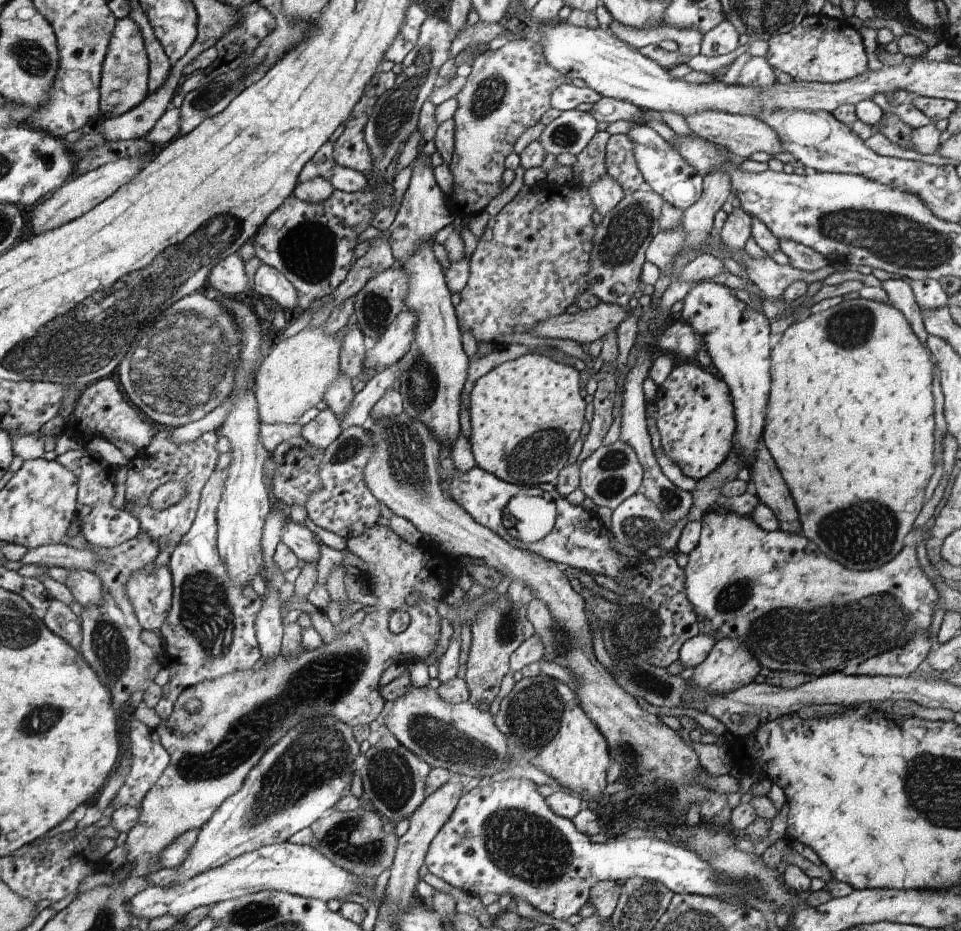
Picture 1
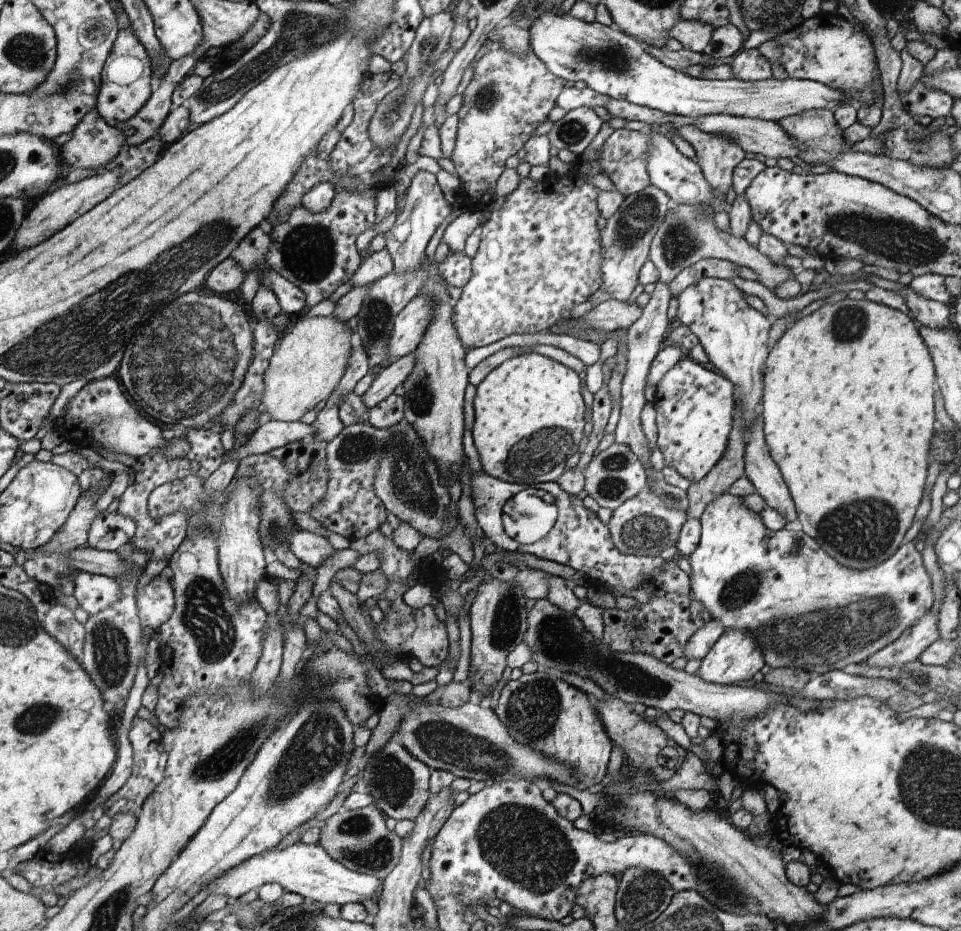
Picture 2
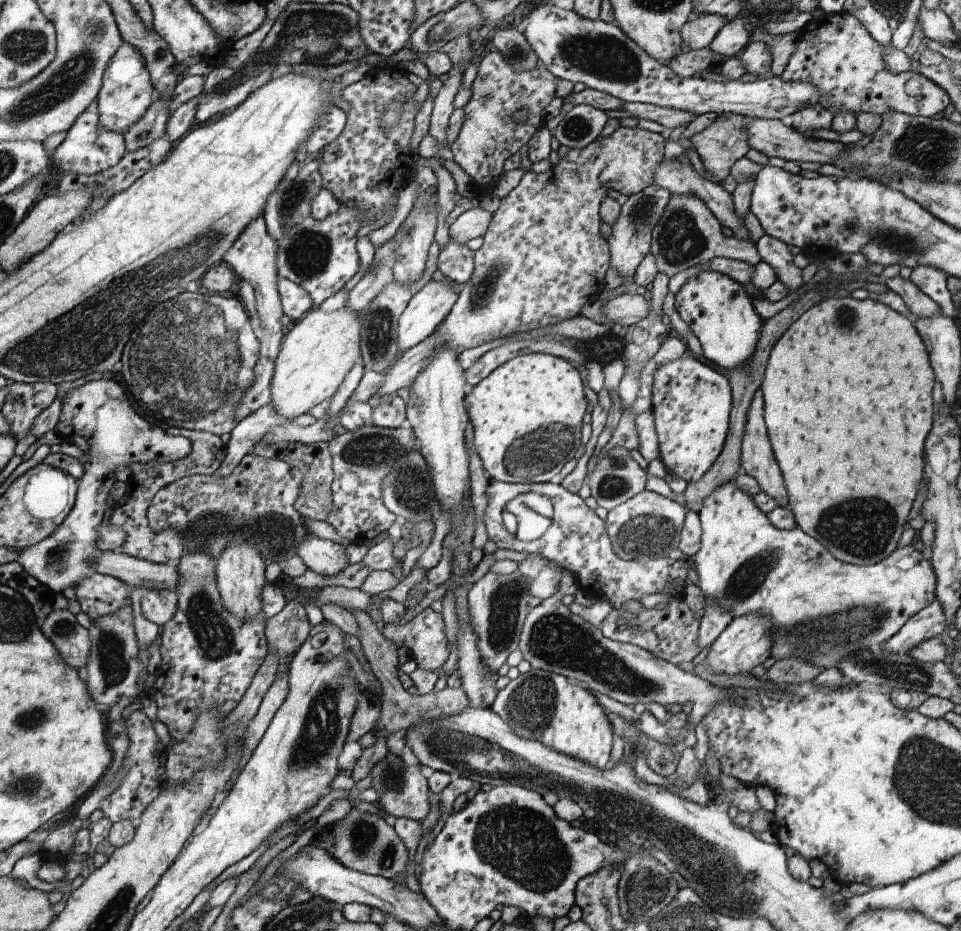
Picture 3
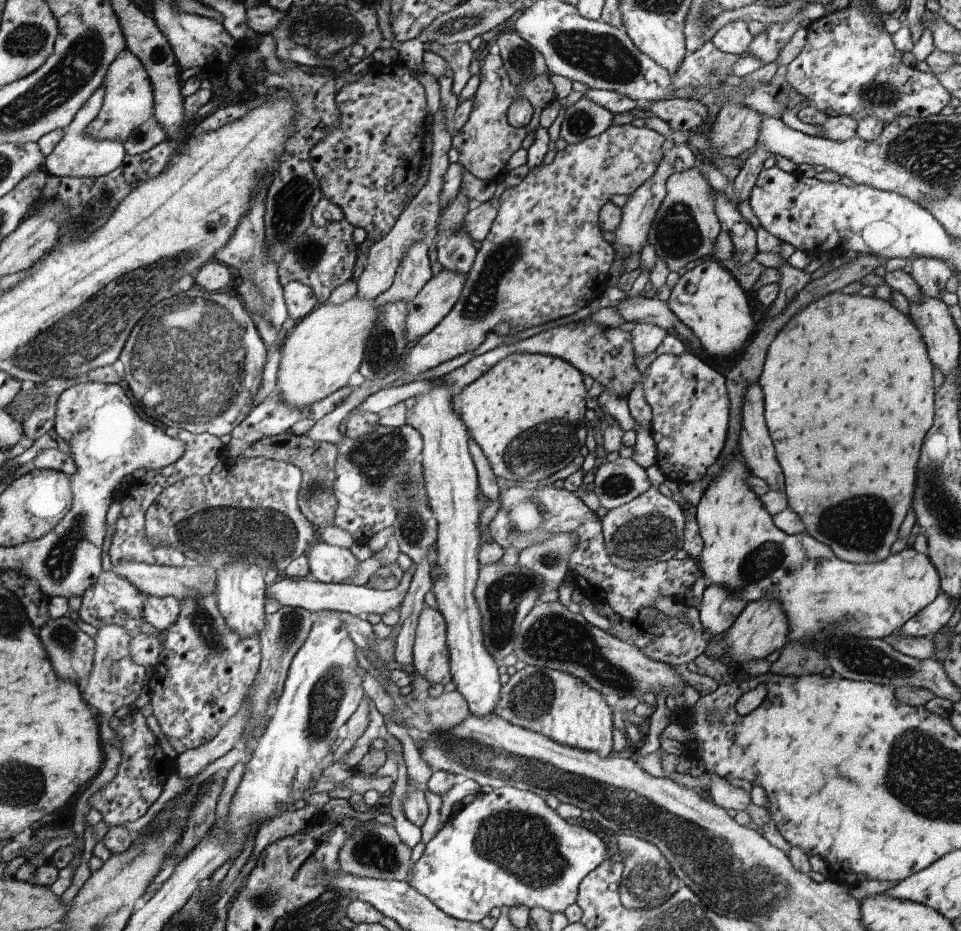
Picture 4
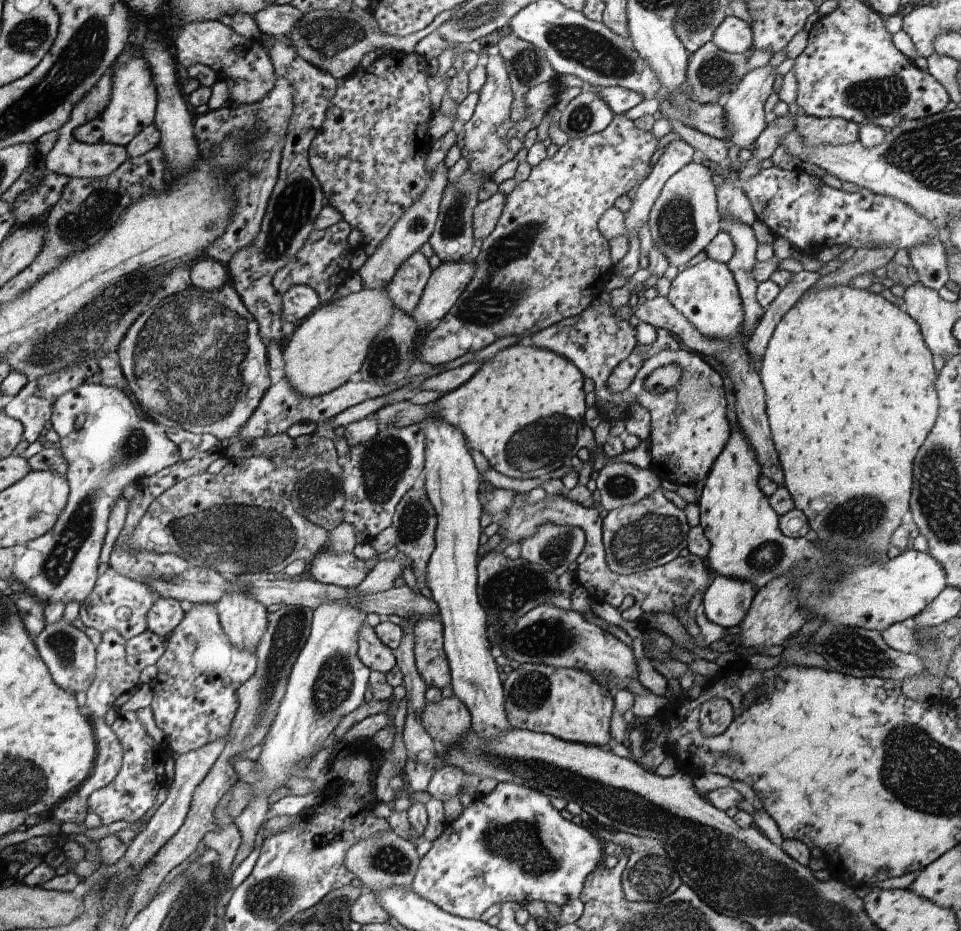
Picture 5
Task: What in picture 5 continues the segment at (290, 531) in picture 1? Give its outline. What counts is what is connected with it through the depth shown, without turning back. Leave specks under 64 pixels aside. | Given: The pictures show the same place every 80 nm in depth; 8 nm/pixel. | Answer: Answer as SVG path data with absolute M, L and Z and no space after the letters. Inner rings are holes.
M322 548L317 556L310 562L310 574L316 581L340 587L358 587L360 582L371 572L365 561L359 560L352 552L334 554L329 548Z

